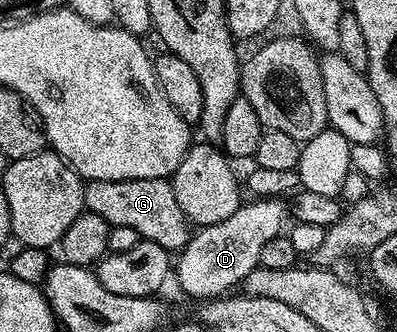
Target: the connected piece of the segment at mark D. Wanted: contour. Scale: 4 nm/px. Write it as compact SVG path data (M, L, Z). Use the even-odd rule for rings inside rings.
M252 198L241 203L230 218L222 222L203 225L199 230L193 231L189 235L187 244L179 249L177 258L174 260L174 280L180 283L180 288L188 296L193 296L193 301L214 300L217 296L227 296L233 291L235 286L243 285L244 280L250 274L250 270L260 267L262 249L266 247L266 242L270 238L281 235L285 231L286 223L284 219L289 219L290 212L285 201L280 198Z

